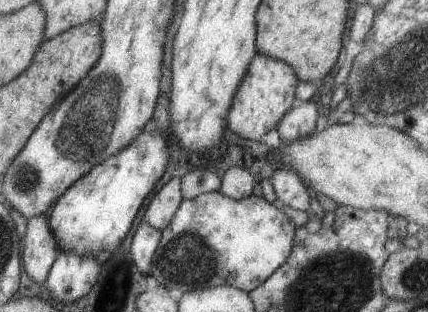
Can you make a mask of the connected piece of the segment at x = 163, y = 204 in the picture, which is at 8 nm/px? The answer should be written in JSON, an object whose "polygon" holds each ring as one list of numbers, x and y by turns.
{"polygon":[[168,180,148,202,146,212,142,216,143,222,161,232,170,223,182,200,180,180]]}

